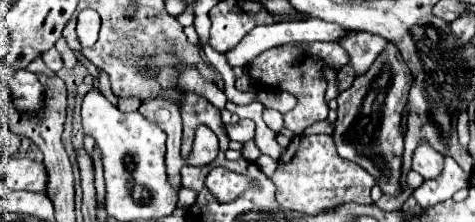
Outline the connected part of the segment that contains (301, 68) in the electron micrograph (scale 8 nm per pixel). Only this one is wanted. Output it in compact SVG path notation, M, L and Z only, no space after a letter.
M289 43L267 49L265 53L253 59L253 71L249 71L255 85L279 89L293 93L297 97L297 105L285 113L285 127L295 135L301 135L307 127L317 121L327 119L327 101L325 89L327 83L323 79L323 67L341 69L347 63L347 53L337 43Z

